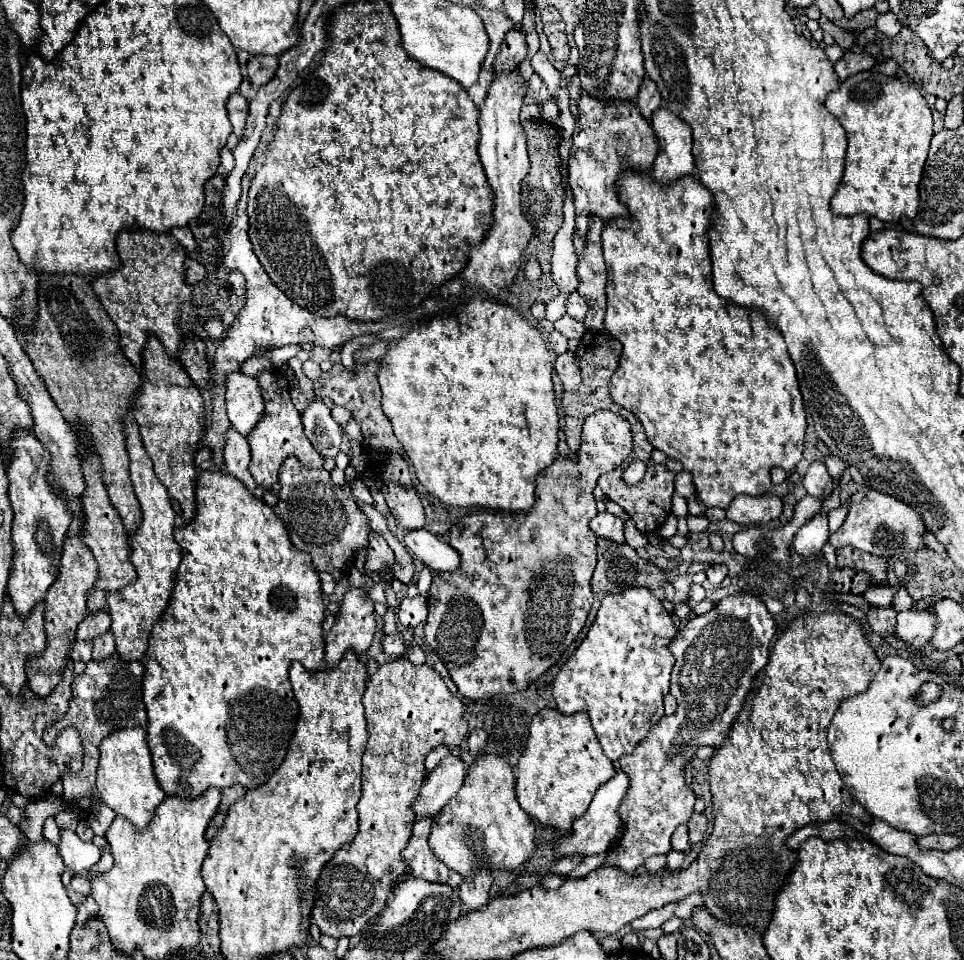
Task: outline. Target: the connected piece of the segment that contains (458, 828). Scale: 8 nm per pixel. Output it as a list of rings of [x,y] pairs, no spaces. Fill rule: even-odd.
[[[482,755],[478,757],[466,771],[464,785],[452,797],[444,809],[438,813],[430,837],[428,837],[432,853],[446,863],[452,871],[460,873],[462,877],[474,877],[474,869],[490,865],[490,867],[506,867],[506,869],[518,869],[522,867],[530,855],[534,853],[534,823],[532,817],[520,807],[514,791],[514,773],[512,767],[498,755]]]

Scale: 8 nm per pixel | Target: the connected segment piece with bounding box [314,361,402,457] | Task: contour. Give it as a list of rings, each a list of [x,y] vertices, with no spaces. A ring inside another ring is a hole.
[[[372,361],[368,365],[360,365],[356,369],[356,373],[348,373],[344,369],[344,365],[334,365],[332,371],[322,373],[320,379],[314,381],[314,387],[316,387],[316,397],[330,397],[336,405],[346,407],[348,411],[352,411],[354,419],[362,427],[362,443],[364,443],[364,447],[372,449],[372,451],[378,451],[380,457],[386,457],[390,451],[402,453],[402,445],[394,437],[392,425],[386,419],[386,415],[382,411],[382,405],[380,405],[380,385],[376,381],[378,369],[380,369],[380,363],[376,363],[376,361]]]

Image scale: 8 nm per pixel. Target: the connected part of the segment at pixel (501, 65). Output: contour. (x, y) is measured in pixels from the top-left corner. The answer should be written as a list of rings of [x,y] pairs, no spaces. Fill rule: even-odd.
[[[510,31],[500,47],[500,53],[494,59],[494,73],[516,69],[518,63],[522,63],[526,59],[526,53],[528,53],[528,47],[524,41],[524,33]]]

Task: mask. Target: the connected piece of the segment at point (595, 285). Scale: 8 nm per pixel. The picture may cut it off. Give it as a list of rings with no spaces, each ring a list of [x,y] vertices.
[[[590,215],[590,229],[586,233],[586,247],[578,257],[578,287],[576,291],[586,299],[588,313],[584,319],[586,329],[604,329],[606,313],[606,265],[602,259],[600,231],[604,223],[596,215]]]

